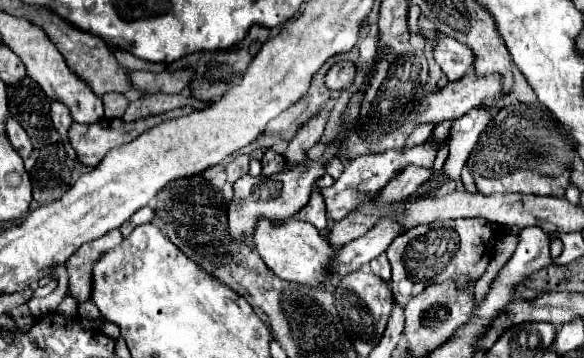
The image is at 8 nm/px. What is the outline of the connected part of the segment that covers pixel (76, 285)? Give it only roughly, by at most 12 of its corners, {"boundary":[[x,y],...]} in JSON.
{"boundary":[[120,230],[82,244],[66,262],[70,294],[90,298],[92,264],[122,242]]}

